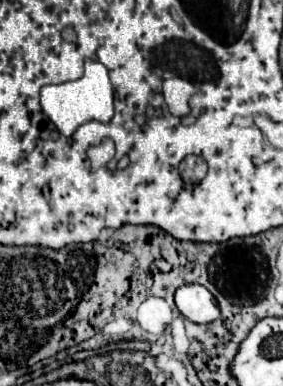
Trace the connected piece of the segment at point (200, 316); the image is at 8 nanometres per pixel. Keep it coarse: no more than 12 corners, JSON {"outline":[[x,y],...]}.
{"outline":[[203,285],[179,287],[175,305],[193,323],[211,323],[219,305]]}

